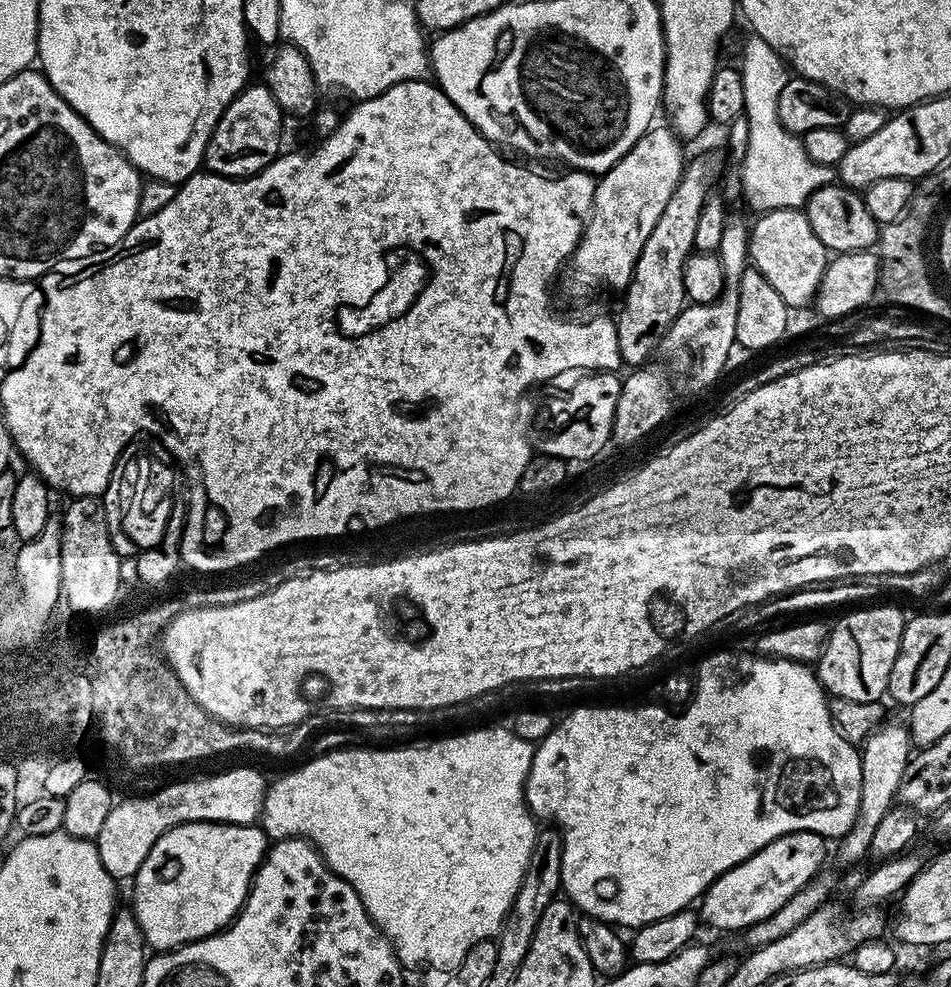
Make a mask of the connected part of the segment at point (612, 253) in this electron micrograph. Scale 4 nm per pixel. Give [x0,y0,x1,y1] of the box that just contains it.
[562,127,686,300]

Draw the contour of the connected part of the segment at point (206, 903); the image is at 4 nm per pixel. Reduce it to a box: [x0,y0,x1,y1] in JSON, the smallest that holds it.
[134,820,269,953]

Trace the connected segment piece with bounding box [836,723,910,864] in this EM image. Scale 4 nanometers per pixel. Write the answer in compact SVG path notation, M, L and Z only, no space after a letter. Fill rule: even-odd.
M903 723L888 724L876 729L868 735L862 745L860 765L862 766L862 794L858 814L854 818L854 826L845 836L839 837L836 848L836 860L840 864L856 864L863 856L870 853L870 842L874 838L876 828L886 818L886 814L897 803L900 795L900 784L904 780L904 771L910 759L910 732Z

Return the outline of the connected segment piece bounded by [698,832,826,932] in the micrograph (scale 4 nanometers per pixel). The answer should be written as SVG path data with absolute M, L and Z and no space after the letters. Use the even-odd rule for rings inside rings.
M791 832L779 836L708 887L698 908L703 923L732 932L735 928L743 930L770 918L770 914L782 910L798 890L817 879L819 872L816 871L824 864L824 844L825 837L813 832Z

